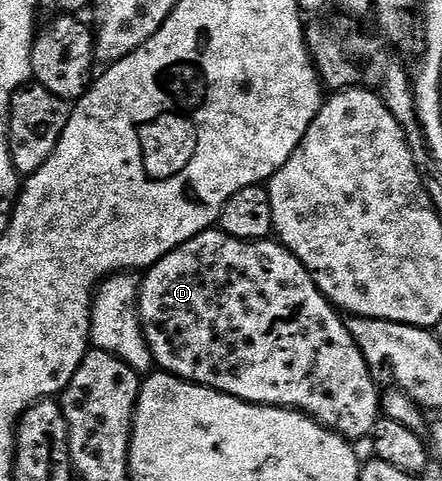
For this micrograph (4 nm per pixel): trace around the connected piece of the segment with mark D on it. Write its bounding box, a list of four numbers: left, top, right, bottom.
[136,229,382,441]

